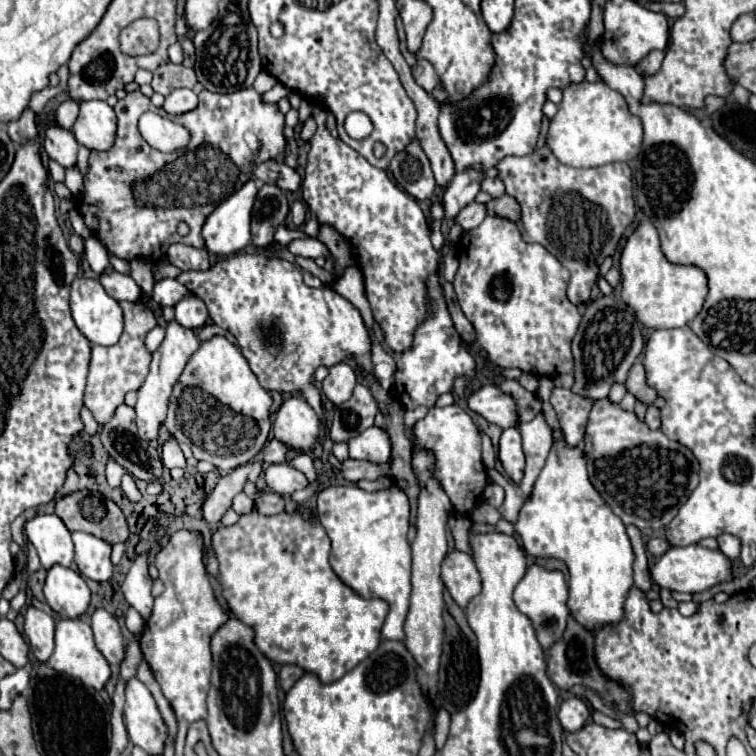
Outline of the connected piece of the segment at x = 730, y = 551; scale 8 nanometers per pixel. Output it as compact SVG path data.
M721 534L721 536L717 538L717 544L719 544L721 552L723 552L727 558L731 558L731 560L739 558L739 554L741 554L741 542L739 542L733 534Z

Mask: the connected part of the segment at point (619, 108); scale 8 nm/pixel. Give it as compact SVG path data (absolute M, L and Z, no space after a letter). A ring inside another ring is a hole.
M579 82L563 90L559 112L551 120L547 142L553 154L567 166L591 168L609 162L629 162L643 140L641 120L629 112L625 98L605 82Z

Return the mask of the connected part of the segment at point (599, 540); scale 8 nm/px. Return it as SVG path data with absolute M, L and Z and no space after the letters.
M565 440L553 444L545 468L541 470L533 494L525 500L517 524L499 520L497 524L473 522L469 534L473 532L503 532L519 534L523 550L537 558L557 558L569 570L569 612L593 628L593 632L603 626L617 624L623 620L623 604L633 586L633 548L625 532L625 524L611 512L611 508L597 494L587 476L587 456L583 448L569 448Z

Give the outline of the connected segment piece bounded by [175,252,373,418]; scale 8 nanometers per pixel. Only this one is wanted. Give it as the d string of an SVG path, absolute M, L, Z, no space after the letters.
M239 252L219 260L205 272L181 272L175 280L207 304L217 326L237 338L243 356L267 392L301 390L321 418L319 390L311 384L315 370L319 366L331 368L351 354L371 352L373 328L363 322L359 310L327 286L321 290L305 286L301 270L287 260Z

